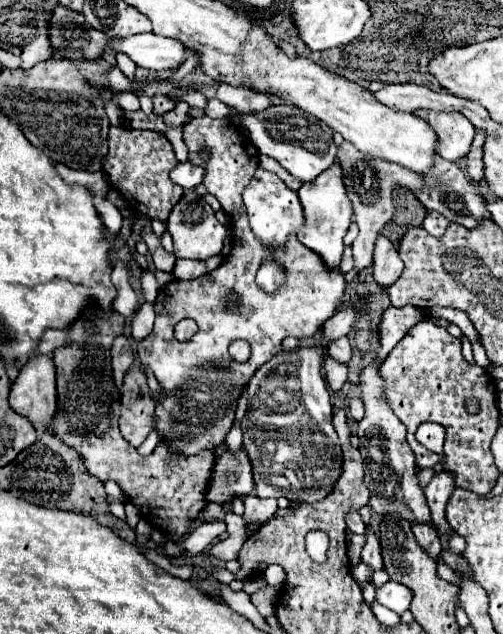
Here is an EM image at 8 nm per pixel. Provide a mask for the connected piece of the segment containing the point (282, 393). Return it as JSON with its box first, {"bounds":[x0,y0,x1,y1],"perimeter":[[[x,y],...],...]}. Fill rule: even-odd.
{"bounds":[241,303,365,503],"perimeter":[[[361,303],[343,307],[335,313],[335,317],[327,319],[323,325],[323,341],[317,347],[307,347],[307,349],[297,349],[295,353],[277,353],[267,361],[267,365],[259,367],[257,373],[251,377],[249,387],[247,387],[247,411],[241,421],[241,431],[243,431],[243,447],[249,455],[249,461],[253,465],[253,479],[255,479],[255,495],[259,497],[287,497],[289,501],[295,503],[319,503],[327,495],[333,493],[333,487],[343,471],[343,451],[339,437],[333,427],[333,405],[331,405],[331,395],[325,387],[325,379],[321,377],[321,363],[323,355],[321,349],[327,341],[339,339],[343,335],[349,335],[353,325],[357,323],[359,315],[363,315],[365,309],[361,309]],[[275,475],[285,475],[287,481],[271,481]]]}

